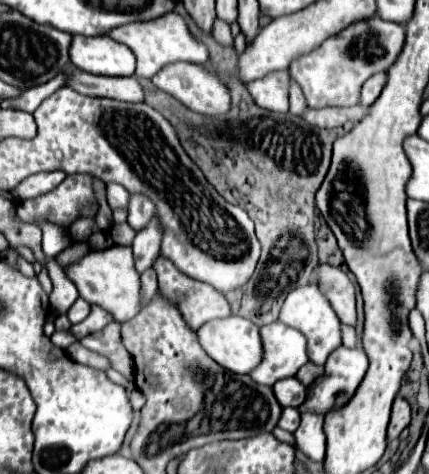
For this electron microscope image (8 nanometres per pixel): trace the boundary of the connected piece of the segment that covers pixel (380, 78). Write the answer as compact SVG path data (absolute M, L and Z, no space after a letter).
M378 72L366 80L366 84L362 86L362 104L364 106L370 106L372 102L376 102L382 88L386 86L386 80L388 80L386 72Z

